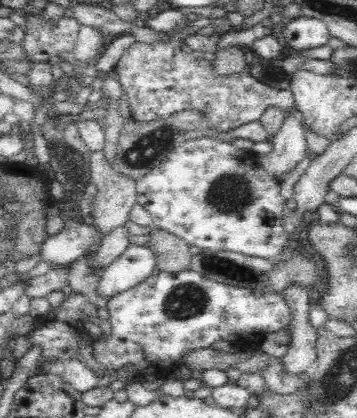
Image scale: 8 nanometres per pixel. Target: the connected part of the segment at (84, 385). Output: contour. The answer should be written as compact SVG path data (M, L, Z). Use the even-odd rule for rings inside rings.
M78 359L41 365L39 372L41 372L41 375L56 374L57 376L62 376L65 382L74 386L80 392L96 388L101 380L98 374L87 368Z

